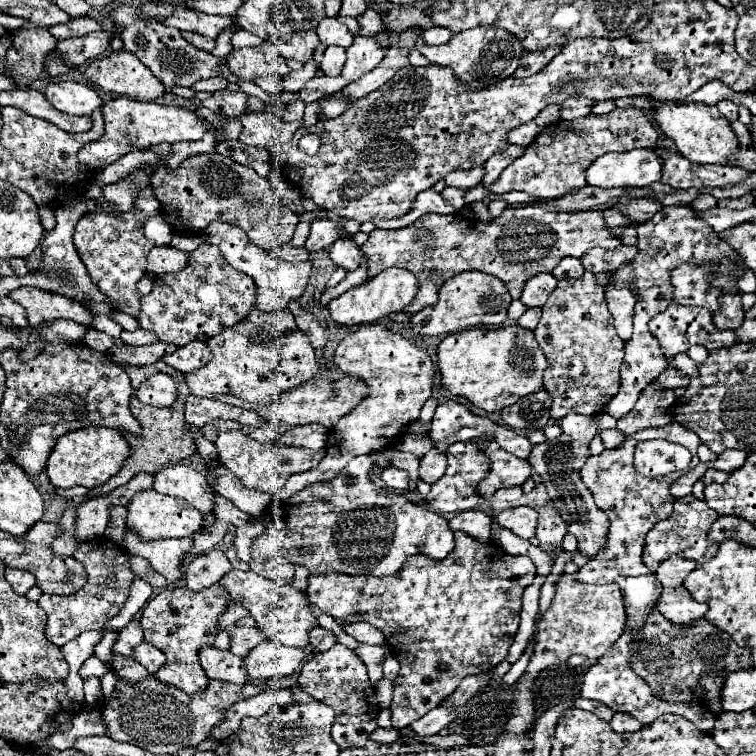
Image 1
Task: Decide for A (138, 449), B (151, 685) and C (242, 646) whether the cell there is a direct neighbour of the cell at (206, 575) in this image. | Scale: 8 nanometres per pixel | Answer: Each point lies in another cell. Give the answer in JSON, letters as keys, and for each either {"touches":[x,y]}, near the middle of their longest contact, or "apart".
{"A":"apart","B":"apart","C":"apart"}

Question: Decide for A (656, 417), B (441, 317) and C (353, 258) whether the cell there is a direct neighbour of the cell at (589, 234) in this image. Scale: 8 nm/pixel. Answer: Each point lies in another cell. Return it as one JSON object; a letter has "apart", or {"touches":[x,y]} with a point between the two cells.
{"A":"apart","B":{"touches":[462,272]},"C":{"touches":[361,252]}}

